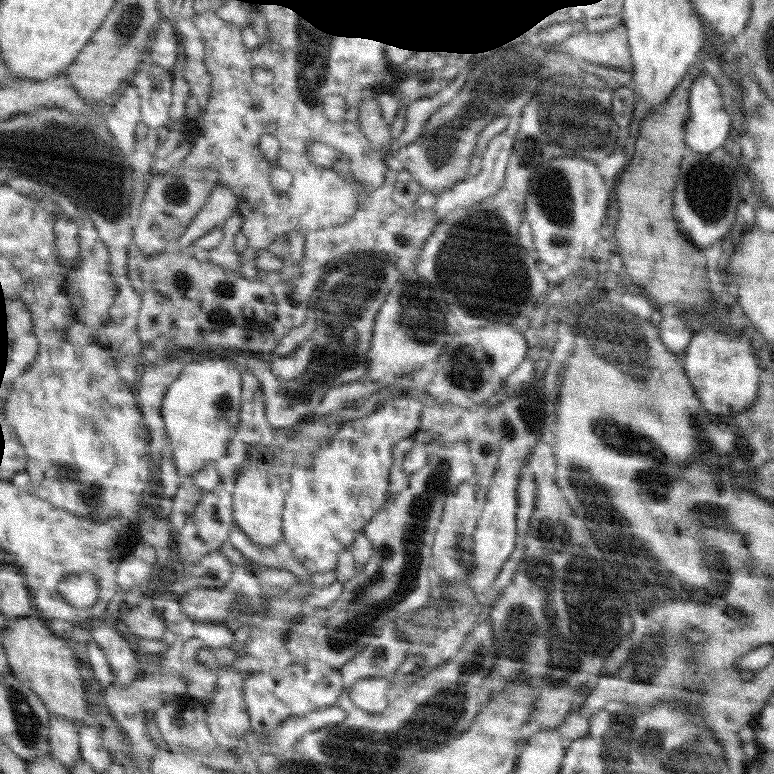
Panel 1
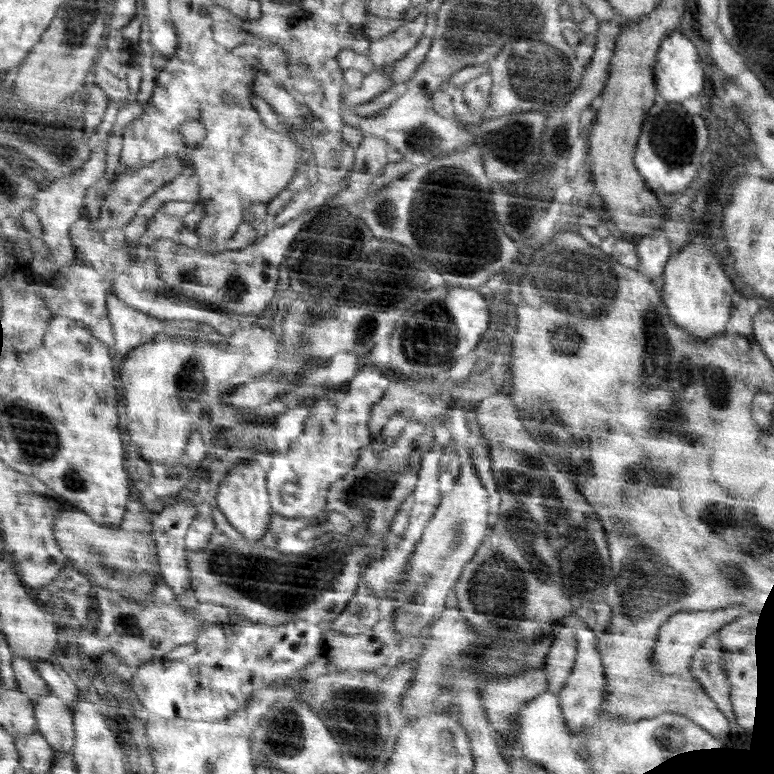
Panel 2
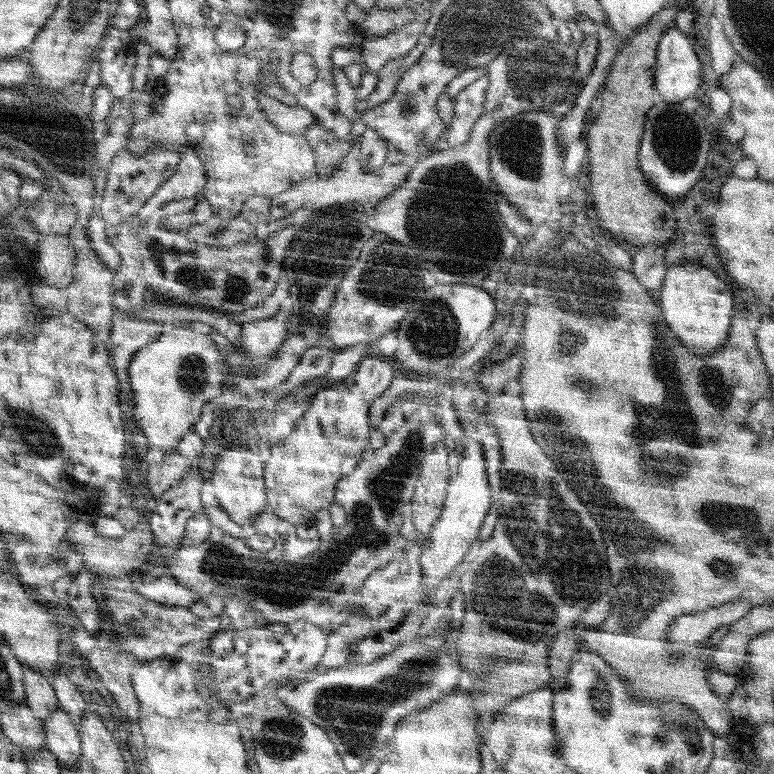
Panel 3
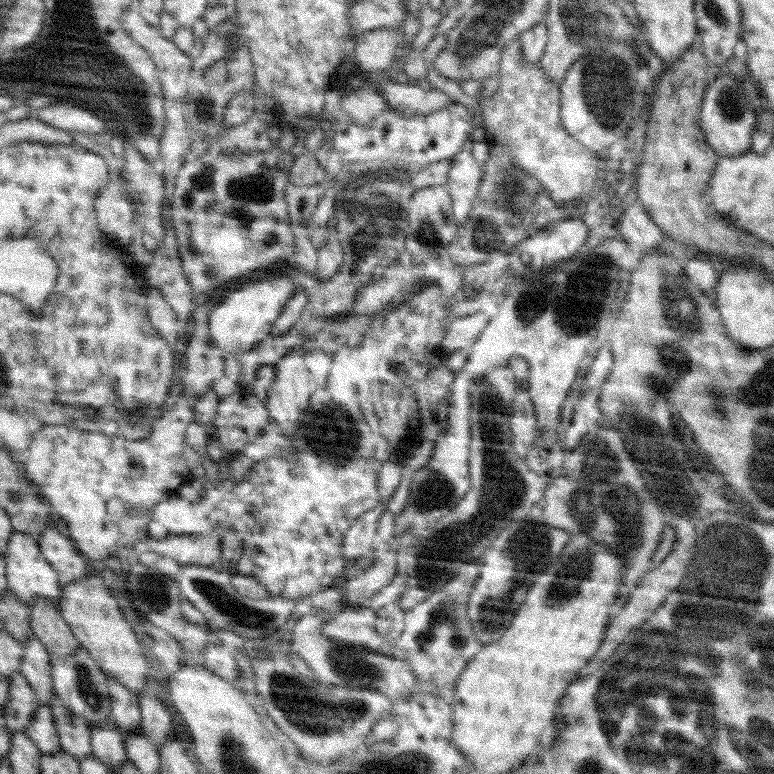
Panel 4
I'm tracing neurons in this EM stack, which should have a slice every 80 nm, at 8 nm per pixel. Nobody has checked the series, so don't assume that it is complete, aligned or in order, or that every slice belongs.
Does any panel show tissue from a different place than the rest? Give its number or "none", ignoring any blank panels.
none

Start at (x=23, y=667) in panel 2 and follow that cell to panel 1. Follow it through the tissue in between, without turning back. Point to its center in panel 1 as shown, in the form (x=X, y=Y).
(x=65, y=744)

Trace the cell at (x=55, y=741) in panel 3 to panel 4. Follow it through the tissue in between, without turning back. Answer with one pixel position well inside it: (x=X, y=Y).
(x=141, y=754)

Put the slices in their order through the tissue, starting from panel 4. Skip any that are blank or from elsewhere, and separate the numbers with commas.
4, 1, 3, 2

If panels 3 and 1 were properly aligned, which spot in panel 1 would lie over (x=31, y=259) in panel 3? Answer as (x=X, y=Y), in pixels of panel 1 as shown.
(x=59, y=294)

